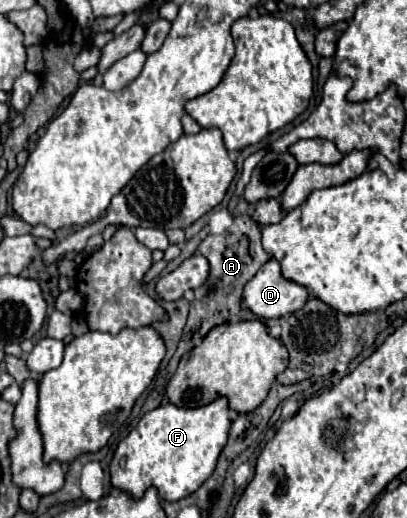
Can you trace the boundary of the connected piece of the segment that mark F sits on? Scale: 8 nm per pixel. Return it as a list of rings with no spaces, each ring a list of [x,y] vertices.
[[[225,398],[193,410],[167,402],[147,412],[115,450],[111,460],[113,488],[131,494],[135,500],[143,498],[149,486],[155,486],[159,496],[169,502],[193,494],[213,474],[219,452],[227,442],[229,426],[229,406]]]

